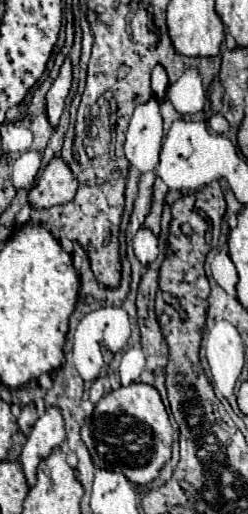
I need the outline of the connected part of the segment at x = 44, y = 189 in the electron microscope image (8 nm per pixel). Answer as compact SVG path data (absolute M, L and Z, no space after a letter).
M53 159L39 183L29 191L29 203L35 209L49 209L73 201L77 191L77 179L63 159Z

